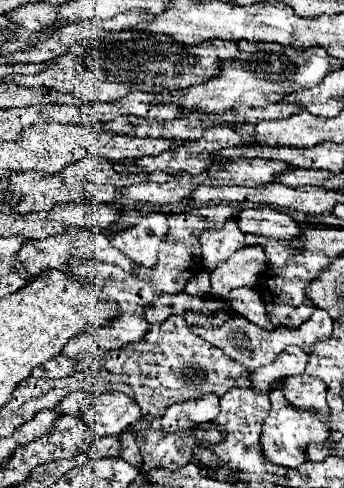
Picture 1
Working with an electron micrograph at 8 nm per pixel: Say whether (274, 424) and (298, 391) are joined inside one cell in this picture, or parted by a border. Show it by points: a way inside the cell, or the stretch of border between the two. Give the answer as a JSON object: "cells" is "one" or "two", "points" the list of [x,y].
{"cells":"two","points":[[279,389],[283,393],[287,404],[290,404],[295,410],[301,412],[314,411],[316,419],[330,426]]}

